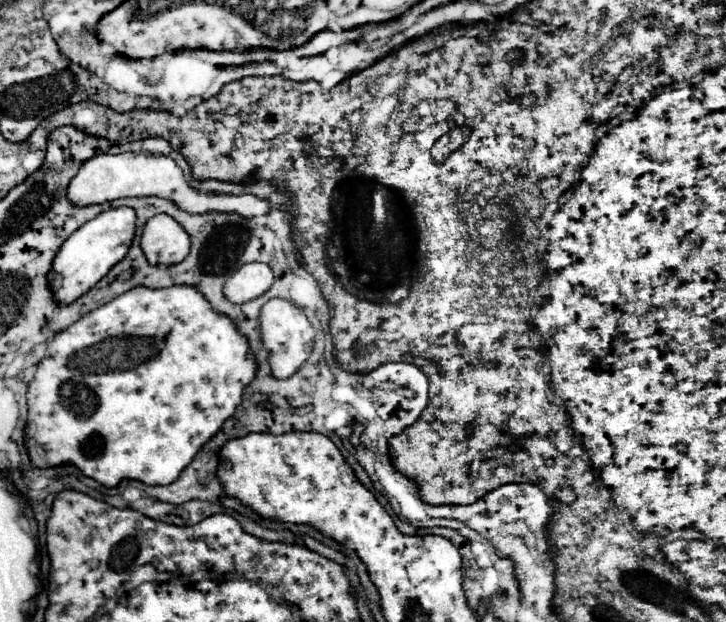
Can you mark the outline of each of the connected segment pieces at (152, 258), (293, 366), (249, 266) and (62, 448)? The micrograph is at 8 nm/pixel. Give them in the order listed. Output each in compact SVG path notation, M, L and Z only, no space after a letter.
M168 215L152 217L142 231L140 247L150 265L176 265L190 251L188 233Z
M270 299L260 311L260 337L262 345L268 351L266 361L270 363L270 371L274 379L288 379L292 377L300 365L310 357L314 345L314 329L312 323L306 319L304 311L298 309L294 303L286 299Z
M246 263L242 265L224 285L224 295L230 303L248 303L274 283L274 273L264 263Z
M136 287L110 303L86 313L68 329L56 333L54 341L46 349L46 357L38 363L38 371L28 385L28 427L26 427L26 451L30 469L50 467L74 467L82 475L96 479L104 487L118 487L124 479L140 481L146 485L170 485L178 479L182 469L194 459L198 449L220 429L220 425L234 413L240 401L242 389L252 381L256 373L254 359L244 335L234 329L234 323L212 311L210 303L194 287L168 287L168 289L146 289Z

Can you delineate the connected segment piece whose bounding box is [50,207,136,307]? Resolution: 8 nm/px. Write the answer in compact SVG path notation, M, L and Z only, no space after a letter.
M118 207L102 211L98 217L90 219L78 231L74 231L62 243L50 269L50 275L56 273L60 277L60 285L56 285L54 289L54 301L64 307L78 301L84 293L88 293L118 261L124 259L132 243L134 229L136 229L134 211L130 207Z

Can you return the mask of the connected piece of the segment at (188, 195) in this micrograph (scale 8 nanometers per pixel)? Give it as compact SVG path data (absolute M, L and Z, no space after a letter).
M96 155L90 161L86 161L78 175L68 185L68 199L76 207L88 207L98 203L108 203L120 197L150 197L158 195L162 199L170 199L172 203L178 203L182 211L190 211L192 215L202 215L206 211L234 211L242 217L254 217L254 215L266 215L268 203L264 199L258 199L254 195L210 195L194 191L182 175L182 169L166 155L152 157L152 155Z

